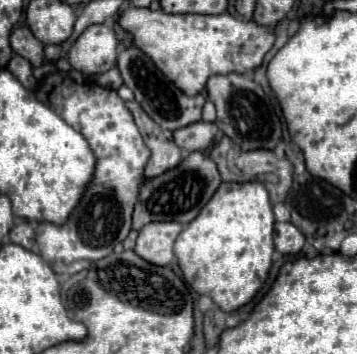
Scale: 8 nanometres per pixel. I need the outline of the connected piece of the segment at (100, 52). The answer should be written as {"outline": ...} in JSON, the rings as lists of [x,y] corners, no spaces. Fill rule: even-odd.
{"outline":[[[88,26],[84,34],[72,44],[68,52],[68,62],[74,70],[84,74],[100,74],[110,70],[116,64],[118,54],[118,40],[116,34],[104,26]]]}

